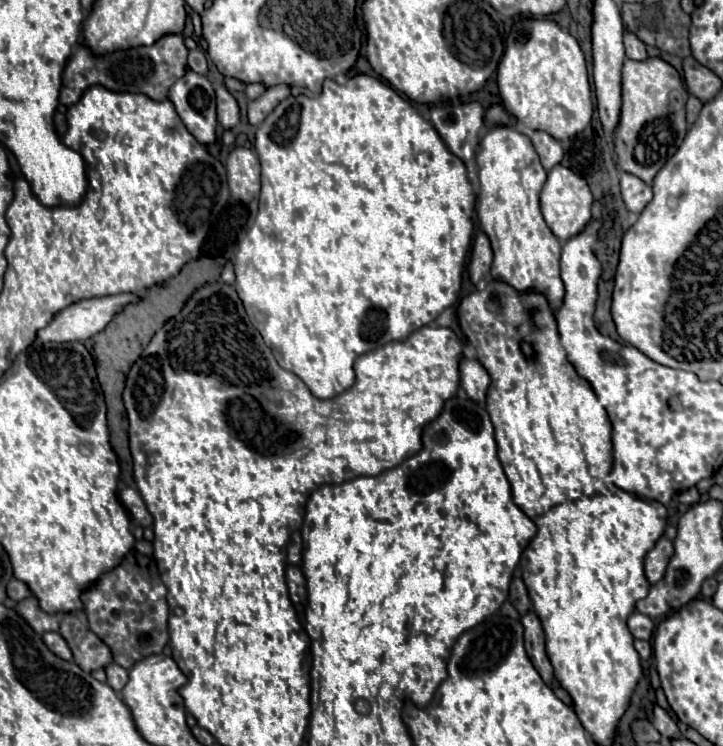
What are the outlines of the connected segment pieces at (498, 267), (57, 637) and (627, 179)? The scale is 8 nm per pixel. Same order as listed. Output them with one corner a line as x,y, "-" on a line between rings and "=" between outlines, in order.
496,125
480,141
480,151
476,153
476,165
478,165
478,209
476,213
478,213
480,227
488,235
492,251
494,251
492,277
510,283
518,291
526,291
526,289
538,291
546,295
552,311
558,309
564,297
564,283
560,279
560,243
540,213
540,191
546,183
546,169
540,165
538,153
534,151
526,135
518,133
510,125
=
44,633
42,639
44,639
44,643
48,645
48,649
50,649
52,653
56,653
60,659
72,661
72,651
70,651
68,643
64,641
64,637
62,637
60,633
=
622,173
620,191
628,211
632,213
640,213
652,201
652,189
632,173

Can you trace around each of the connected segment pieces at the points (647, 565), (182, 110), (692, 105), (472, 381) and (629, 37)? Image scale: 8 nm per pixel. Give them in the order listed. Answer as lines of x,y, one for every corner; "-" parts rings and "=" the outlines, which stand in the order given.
660,537
660,541
654,545
654,549
648,551
646,561
644,561
644,571
646,571
650,585
654,585
656,581
660,581
660,577
664,577
664,569
668,567
672,553
674,553
672,541
668,541
666,537
=
190,71
176,81
168,93
188,131
208,145
216,139
216,97
210,81
=
690,95
690,97
688,97
688,105
686,105
686,109
688,109
688,123
692,125
692,123
696,121
698,113
700,113
700,109
702,109
702,101
696,99
694,95
=
462,357
460,359
460,385
472,401
482,403
486,399
490,377
488,377
486,369
476,359
=
624,27
624,47
626,47
626,57
628,59
646,59
648,57
648,51
646,51
646,45
632,33

